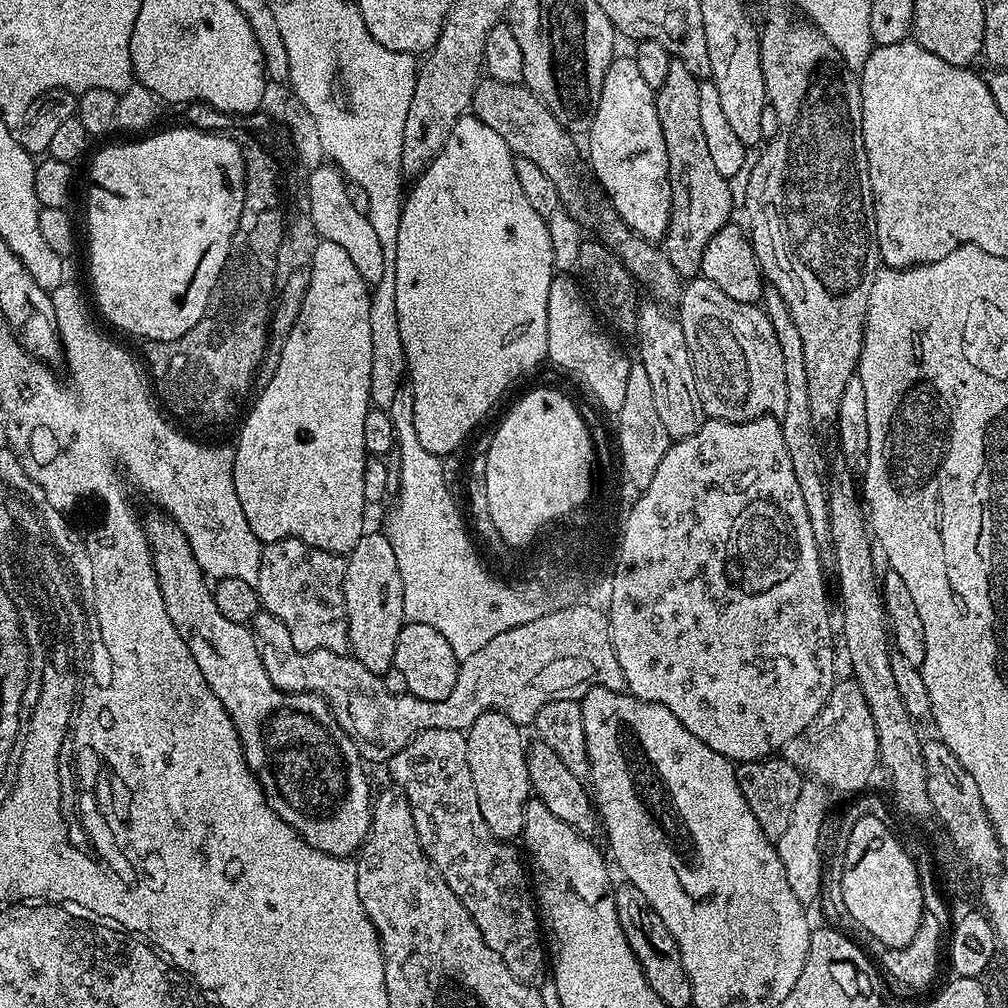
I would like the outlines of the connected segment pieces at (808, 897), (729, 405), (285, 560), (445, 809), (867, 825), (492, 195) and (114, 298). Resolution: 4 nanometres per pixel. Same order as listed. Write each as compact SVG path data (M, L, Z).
M815 782L805 783L798 802L794 802L794 814L790 814L790 826L775 841L778 858L782 858L782 868L786 870L786 882L790 882L790 890L794 890L794 898L808 906L810 902L819 901L822 884L823 864L818 850L818 834L828 812L829 789Z
M692 278L683 285L678 310L678 319L694 370L694 382L698 386L707 419L741 424L786 410L786 377L782 371L782 350L778 350L774 326L770 326L770 318L764 313L763 307L734 302L734 298L722 294L722 290L718 290L718 286L708 280Z
M275 540L260 549L258 578L255 580L256 593L260 595L260 607L274 614L286 630L290 630L290 642L297 650L313 652L330 650L334 654L345 654L348 646L348 619L344 601L344 566L346 560L339 552L318 550L301 540Z
M431 728L420 732L398 754L387 761L386 769L392 775L391 783L404 793L410 810L414 814L414 826L418 830L420 845L430 862L446 878L446 886L458 894L458 902L466 906L470 918L474 918L474 926L482 930L482 938L502 962L506 962L506 970L518 978L518 982L539 986L544 983L550 964L544 961L544 944L540 941L542 920L538 915L538 905L530 887L530 876L526 864L520 861L513 845L501 842L490 834L490 826L486 826L486 818L482 818L482 810L478 810L478 794L474 794L474 778L470 778L470 762L466 762L467 735L458 730L438 730Z
M874 816L862 817L850 830L847 855L844 858L844 873L842 874L842 902L846 902L846 910L878 942L882 942L887 948L904 948L918 934L918 926L922 922L926 911L924 905L925 885L921 884L919 874L916 872L915 862L908 853L907 847L891 832L883 819Z
M466 114L456 123L454 130L450 130L450 138L446 138L446 146L442 146L438 158L434 158L432 165L422 175L415 177L413 184L416 185L409 192L407 189L402 200L398 250L394 262L394 302L398 302L398 331L402 334L402 346L406 350L406 376L414 398L414 431L418 433L418 442L422 442L422 446L426 446L430 454L448 458L447 456L483 422L484 415L499 402L500 395L511 386L512 380L526 375L540 363L545 363L548 355L546 302L550 298L550 282L554 275L554 254L550 246L547 219L540 216L538 210L530 206L526 194L522 194L518 174L514 174L514 157L510 146L506 146L502 137L496 131L490 130L490 126L486 126L486 122L476 116Z
M172 128L169 132L155 132L133 139L136 140L133 144L116 144L113 148L104 148L96 157L91 157L92 169L88 172L88 272L92 275L92 292L96 295L96 304L114 327L144 340L177 340L204 317L210 294L220 281L220 271L224 269L232 236L246 211L244 163L240 147L231 135L215 136L212 132L199 132L196 128Z

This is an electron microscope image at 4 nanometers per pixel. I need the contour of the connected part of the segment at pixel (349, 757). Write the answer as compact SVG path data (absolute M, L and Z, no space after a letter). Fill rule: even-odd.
M163 519L147 521L146 535L148 537L148 546L152 550L152 565L154 566L154 574L162 594L162 602L166 606L166 614L170 618L174 630L178 630L182 642L190 650L194 662L198 662L198 670L202 670L202 678L206 678L210 690L214 690L218 702L222 702L222 706L230 714L240 739L240 745L244 748L244 761L248 763L248 768L252 771L256 781L260 783L260 789L264 791L266 802L272 807L274 814L278 814L278 818L282 818L282 822L286 822L314 850L322 850L331 856L342 856L345 858L359 853L364 840L368 836L368 827L372 825L372 805L370 803L370 792L368 796L368 776L364 773L366 764L358 754L356 743L348 737L346 730L342 730L342 726L338 726L330 706L321 696L316 696L313 692L283 692L278 690L278 686L274 686L274 682L270 682L270 678L266 674L266 666L262 666L262 658L256 645L256 638L252 635L251 627L238 622L230 622L222 614L218 614L218 606L212 597L213 585L206 579L202 566L198 566L198 558L194 558L194 550L190 550L190 542L186 538L186 534L172 519Z

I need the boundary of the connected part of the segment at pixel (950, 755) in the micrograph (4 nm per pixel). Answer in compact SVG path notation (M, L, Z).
M938 739L923 743L923 764L926 766L927 793L934 816L938 816L940 824L952 838L962 857L973 869L981 872L997 871L1004 850L997 842L996 831L993 830L989 816L984 811L984 803L978 791L977 783L962 766L954 752Z

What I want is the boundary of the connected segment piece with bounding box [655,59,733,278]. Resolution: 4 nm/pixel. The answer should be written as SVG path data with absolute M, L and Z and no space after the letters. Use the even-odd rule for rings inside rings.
M669 59L666 82L655 89L656 109L658 110L658 122L662 126L662 138L666 142L666 154L668 155L668 177L672 183L672 209L668 229L662 241L662 248L675 270L681 278L692 278L699 273L702 262L702 250L706 250L706 242L722 230L722 226L733 219L732 216L732 188L729 177L718 174L714 162L710 158L710 150L706 146L706 138L702 135L702 121L698 115L698 90L700 81L682 62Z

